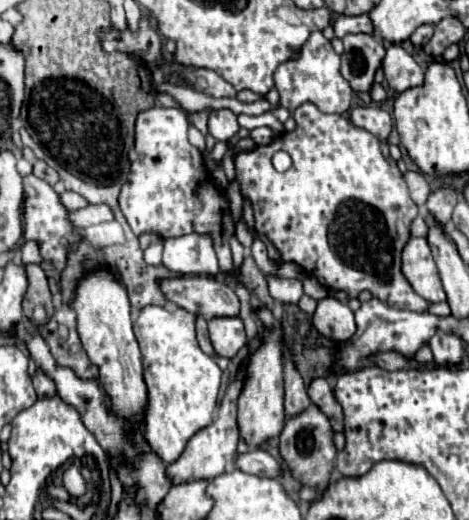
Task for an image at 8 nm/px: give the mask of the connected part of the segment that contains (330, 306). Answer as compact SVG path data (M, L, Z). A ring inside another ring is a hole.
M333 296L317 302L313 326L329 340L347 340L355 334L355 318L351 308Z

